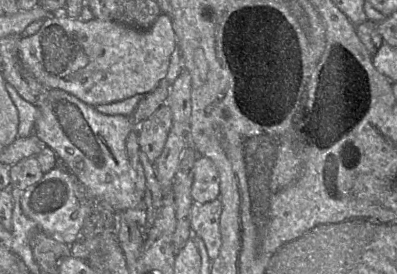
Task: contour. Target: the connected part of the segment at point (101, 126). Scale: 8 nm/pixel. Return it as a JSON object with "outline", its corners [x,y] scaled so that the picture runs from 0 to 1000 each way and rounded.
{"outline":[[[418,292],[403,299],[388,328],[365,343],[330,423],[267,420],[237,387],[207,372],[194,354],[149,325],[123,325],[121,347],[98,387],[86,485],[126,536],[149,588],[237,712],[280,748],[295,774],[358,752],[358,715],[343,693],[320,566],[320,496],[348,456],[375,431],[421,365],[431,307]]]}

